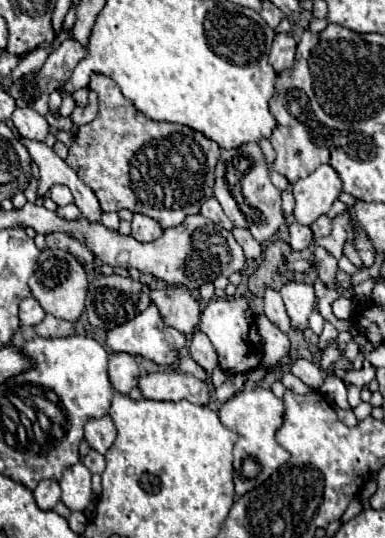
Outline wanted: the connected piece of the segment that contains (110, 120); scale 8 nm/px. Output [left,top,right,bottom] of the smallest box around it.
[67,74,221,230]

